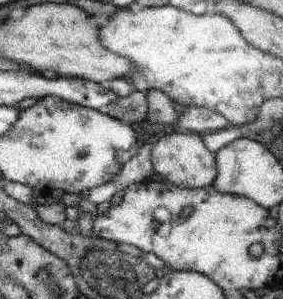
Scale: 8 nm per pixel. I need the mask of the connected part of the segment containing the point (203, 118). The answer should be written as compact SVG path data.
M192 105L186 106L184 113L176 119L174 126L168 126L168 128L174 128L174 132L180 132L180 134L189 132L203 135L227 128L226 126L229 125L228 120L216 110Z

